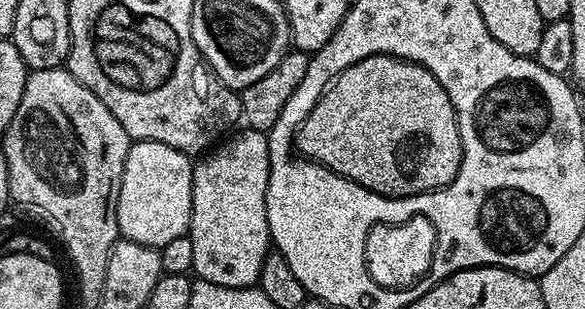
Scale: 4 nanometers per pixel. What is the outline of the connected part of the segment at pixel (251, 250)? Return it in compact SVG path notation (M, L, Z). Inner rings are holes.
M245 127L217 143L192 169L192 227L194 242L192 272L214 286L251 288L259 285L262 266L270 255L272 235L266 218L266 186L270 178L270 146L267 135Z

